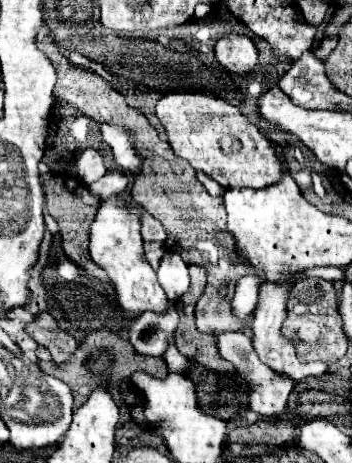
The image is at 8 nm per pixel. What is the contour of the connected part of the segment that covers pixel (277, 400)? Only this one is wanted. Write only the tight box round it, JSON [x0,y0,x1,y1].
[213,333,295,417]

